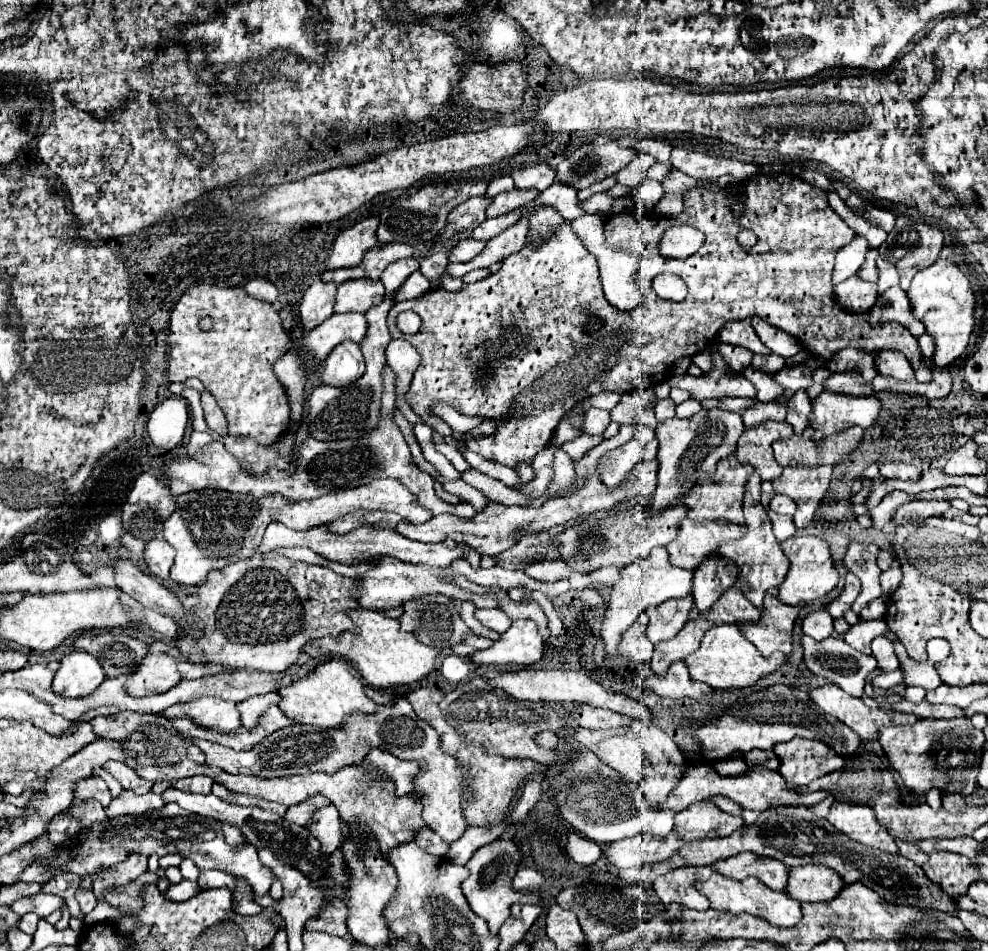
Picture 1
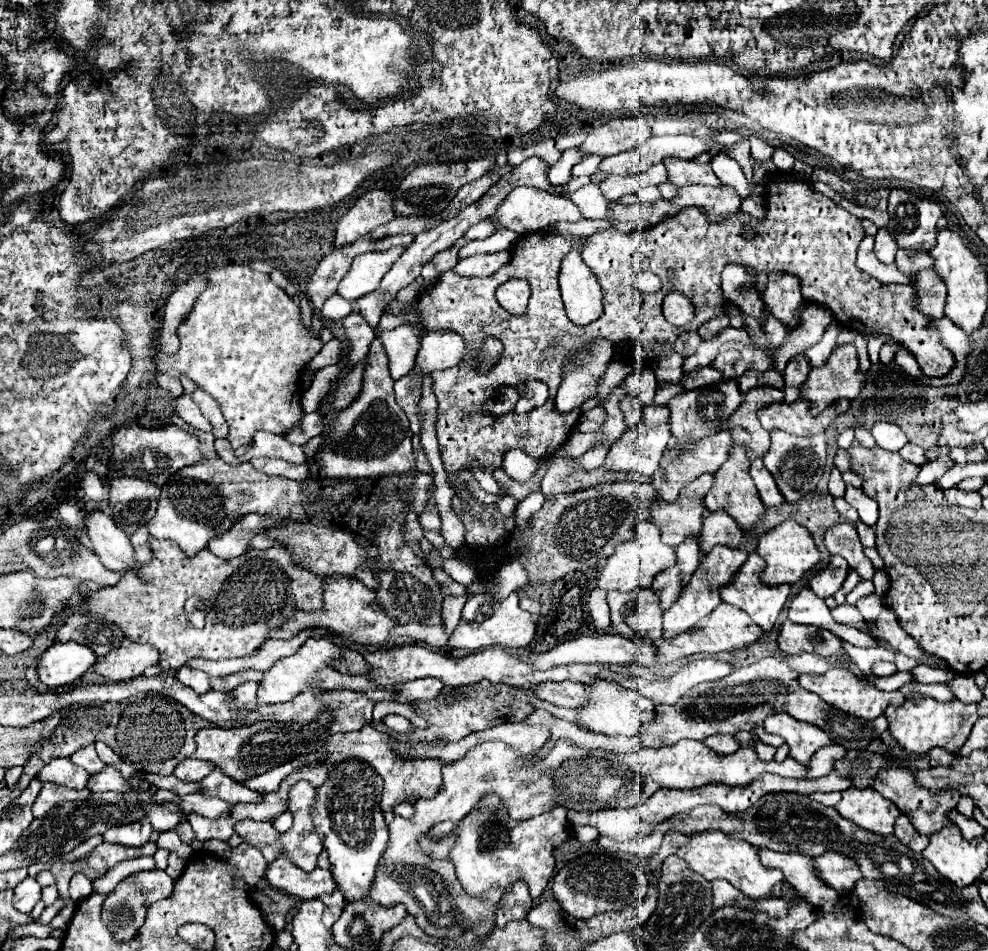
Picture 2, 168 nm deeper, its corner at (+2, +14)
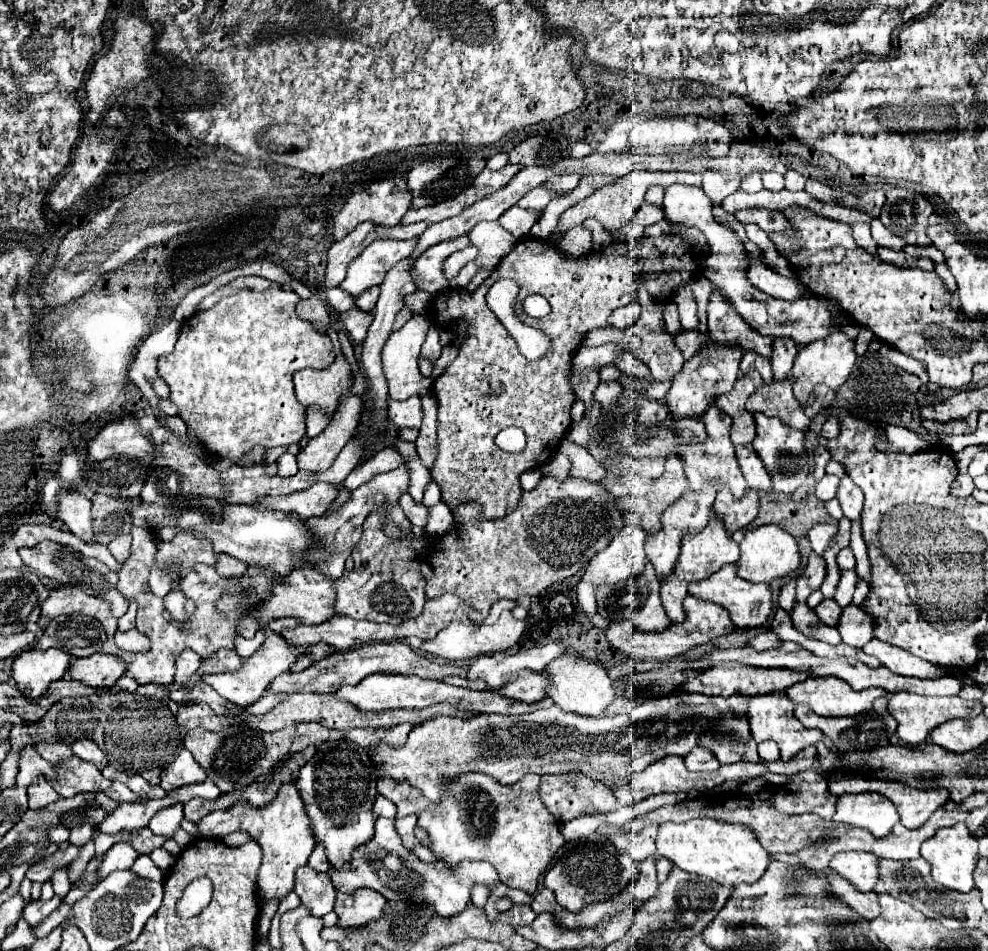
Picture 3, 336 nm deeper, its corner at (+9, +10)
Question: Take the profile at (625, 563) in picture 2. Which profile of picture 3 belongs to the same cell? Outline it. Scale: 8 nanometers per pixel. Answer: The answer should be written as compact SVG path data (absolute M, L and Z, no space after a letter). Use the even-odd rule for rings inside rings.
M625 513L625 525L611 539L611 543L601 551L595 553L583 573L583 581L593 585L603 583L619 583L625 581L645 567L645 543L647 533L641 527L641 521L635 513Z

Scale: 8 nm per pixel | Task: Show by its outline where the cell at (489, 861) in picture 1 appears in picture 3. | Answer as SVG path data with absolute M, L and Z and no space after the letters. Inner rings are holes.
M461 773L453 781L447 779L443 783L445 797L439 803L429 803L419 789L413 789L409 783L395 783L385 775L379 775L377 789L397 805L397 817L409 813L419 817L419 827L431 835L431 849L449 867L463 859L489 861L497 869L501 883L533 895L539 875L565 843L559 821L545 809L539 797L539 775L527 773L513 785L501 785L485 773Z

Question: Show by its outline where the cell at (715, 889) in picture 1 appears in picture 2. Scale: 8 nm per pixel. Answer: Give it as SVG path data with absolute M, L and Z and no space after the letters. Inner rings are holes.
M706 831L702 835L690 837L688 845L678 849L676 855L684 859L688 867L704 879L726 879L732 885L736 885L736 889L740 889L746 897L752 899L768 899L772 897L774 885L784 883L784 875L780 871L770 871L760 865L754 845L748 845L746 841L732 841L730 837L724 837L720 831Z

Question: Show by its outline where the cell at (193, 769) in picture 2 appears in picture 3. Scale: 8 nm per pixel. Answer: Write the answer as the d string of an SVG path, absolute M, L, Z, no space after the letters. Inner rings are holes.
M181 751L179 757L167 765L161 773L161 787L165 791L173 791L177 787L183 785L191 785L191 783L203 783L207 779L205 771L197 765L197 761L193 759L193 755L189 751Z

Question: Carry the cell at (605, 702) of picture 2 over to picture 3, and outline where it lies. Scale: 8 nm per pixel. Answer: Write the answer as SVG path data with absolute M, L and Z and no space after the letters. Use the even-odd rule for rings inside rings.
M567 651L567 653L559 655L557 659L553 659L543 673L549 681L549 687L547 687L549 697L563 711L573 711L573 713L579 713L579 715L599 717L599 715L605 715L605 709L615 699L615 691L613 691L613 685L609 683L607 671L597 661L585 659L583 655L577 655L573 651Z

